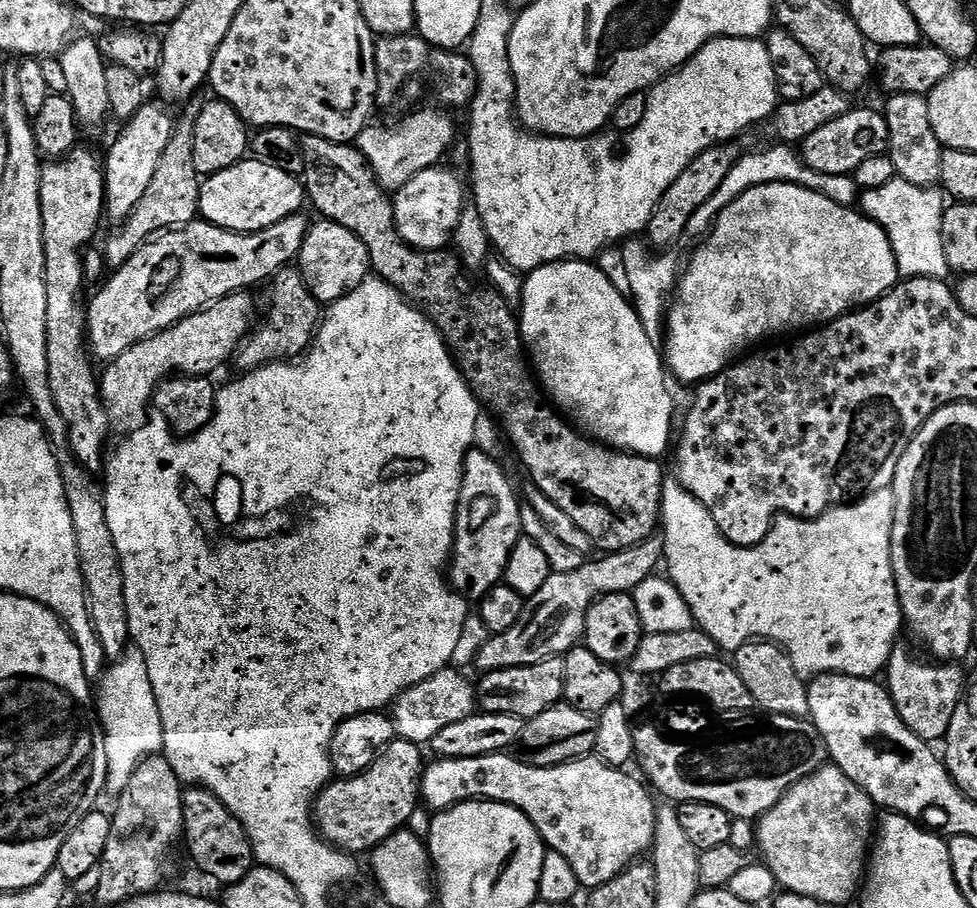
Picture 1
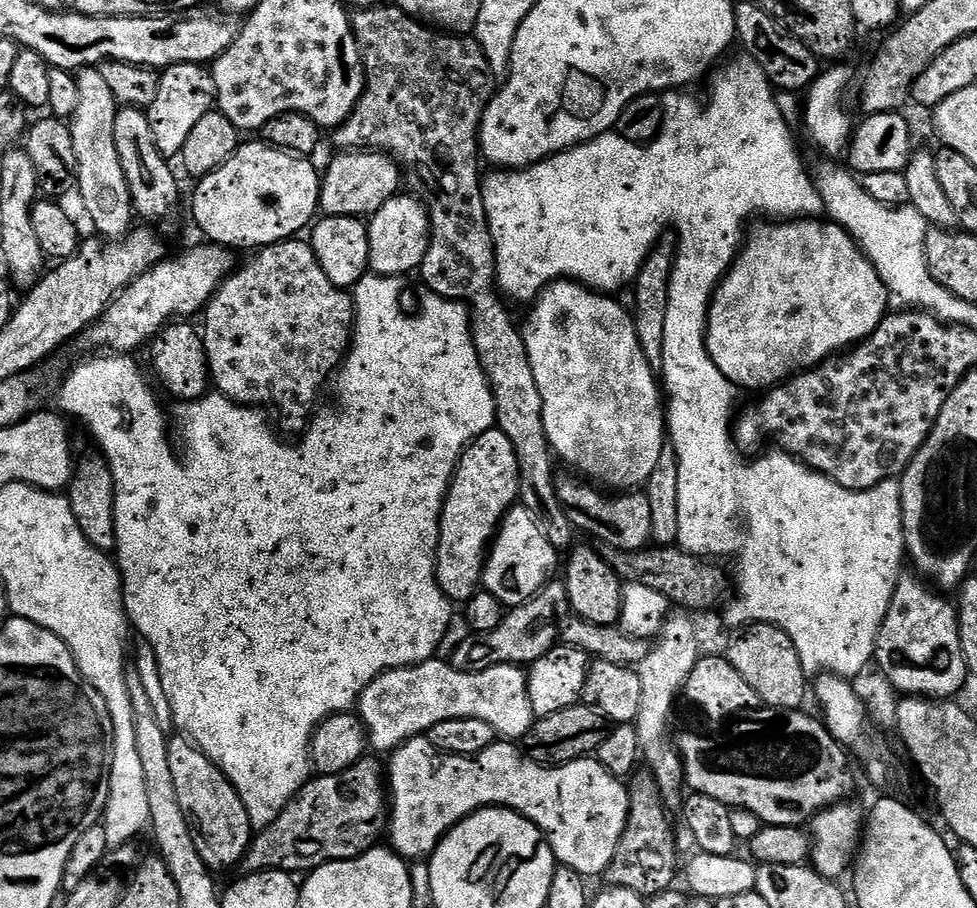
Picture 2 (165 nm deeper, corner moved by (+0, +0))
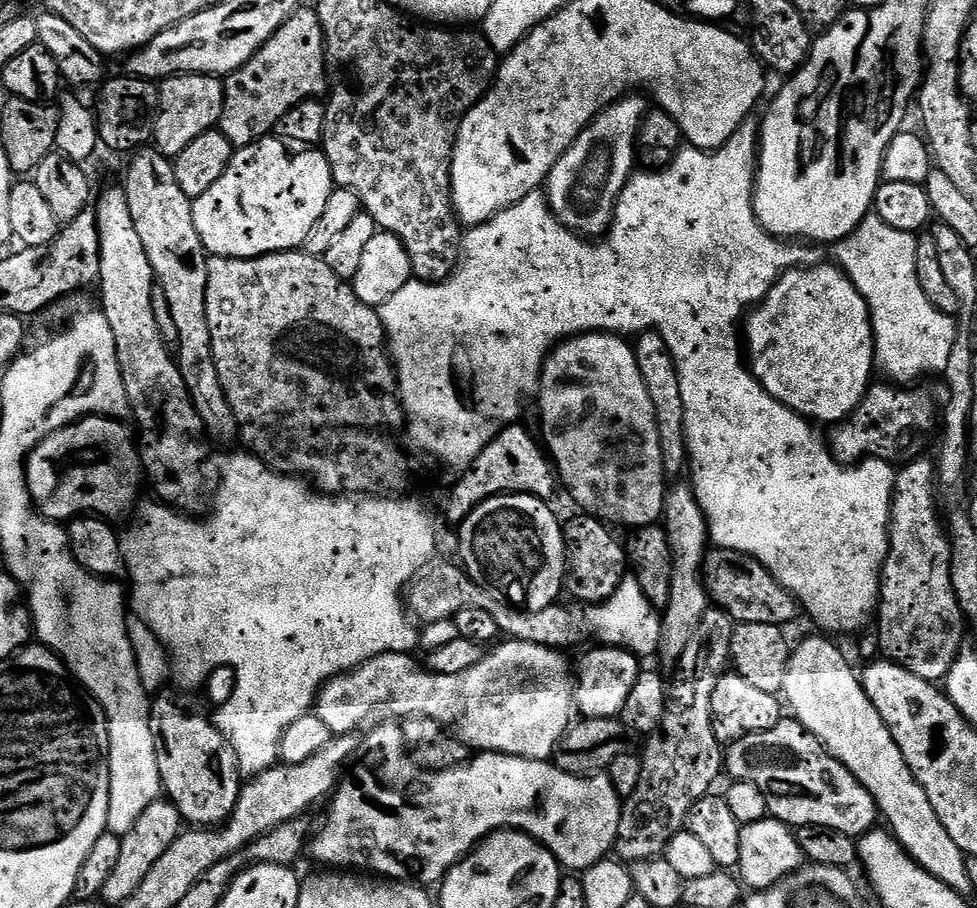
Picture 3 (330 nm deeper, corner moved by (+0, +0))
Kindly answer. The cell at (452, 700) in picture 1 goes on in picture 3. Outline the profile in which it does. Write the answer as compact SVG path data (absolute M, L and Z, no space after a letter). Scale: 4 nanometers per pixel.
M511 638L503 642L485 654L478 666L470 666L462 674L438 674L416 668L407 652L378 654L378 658L370 658L351 672L329 680L317 695L314 715L330 726L333 737L360 730L356 728L371 718L375 708L388 711L392 718L463 718L490 730L492 737L501 740L501 745L514 756L548 760L574 712L570 664L564 661L565 653L555 648Z

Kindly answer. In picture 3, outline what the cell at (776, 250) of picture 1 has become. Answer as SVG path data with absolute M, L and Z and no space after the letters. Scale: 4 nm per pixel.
M824 262L817 263L815 268L790 268L787 272L782 273L779 280L777 280L776 285L774 285L766 294L766 298L760 301L759 304L755 305L755 307L753 307L751 311L747 313L746 319L743 321L742 324L742 340L743 343L746 345L747 363L750 365L750 371L752 375L755 376L758 383L761 384L761 386L763 386L763 388L767 390L774 399L781 400L781 402L788 408L792 408L800 416L805 417L812 422L821 420L822 423L828 424L827 426L830 426L839 423L841 420L844 420L845 417L849 416L849 414L851 414L851 412L860 405L860 403L862 402L862 398L866 393L868 393L868 389L874 380L874 377L872 377L872 368L874 372L874 365L876 364L876 340L872 336L872 315L870 314L870 310L868 309L868 303L862 298L862 294L858 291L858 289L856 289L856 287L854 286L854 282L852 281L851 277L849 277L847 273L844 272L844 269L832 262L829 262L829 264L824 264Z

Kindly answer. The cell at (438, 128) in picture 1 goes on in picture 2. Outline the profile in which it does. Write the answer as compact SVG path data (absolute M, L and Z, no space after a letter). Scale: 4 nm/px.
M344 150L328 164L320 186L319 211L324 216L371 218L402 188L402 168L393 157L375 150Z

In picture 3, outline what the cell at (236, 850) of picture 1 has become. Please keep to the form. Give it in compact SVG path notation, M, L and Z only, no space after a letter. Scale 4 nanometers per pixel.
M160 694L151 701L150 707L154 717L156 734L156 757L160 771L160 783L167 799L180 812L181 821L192 826L220 826L230 818L234 806L240 797L242 773L238 766L238 758L230 746L230 742L216 728L211 719L200 713L200 708L192 700L184 696L164 696Z

